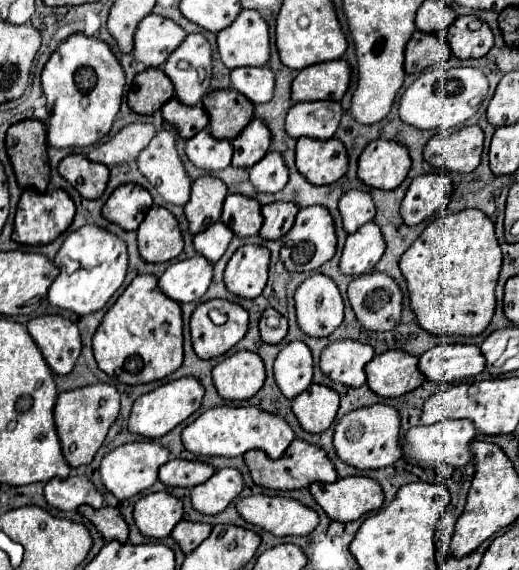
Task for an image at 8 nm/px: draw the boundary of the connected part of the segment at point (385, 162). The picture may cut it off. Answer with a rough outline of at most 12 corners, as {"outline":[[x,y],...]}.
{"outline":[[370,142],[358,158],[358,180],[394,190],[410,170],[402,144]]}

